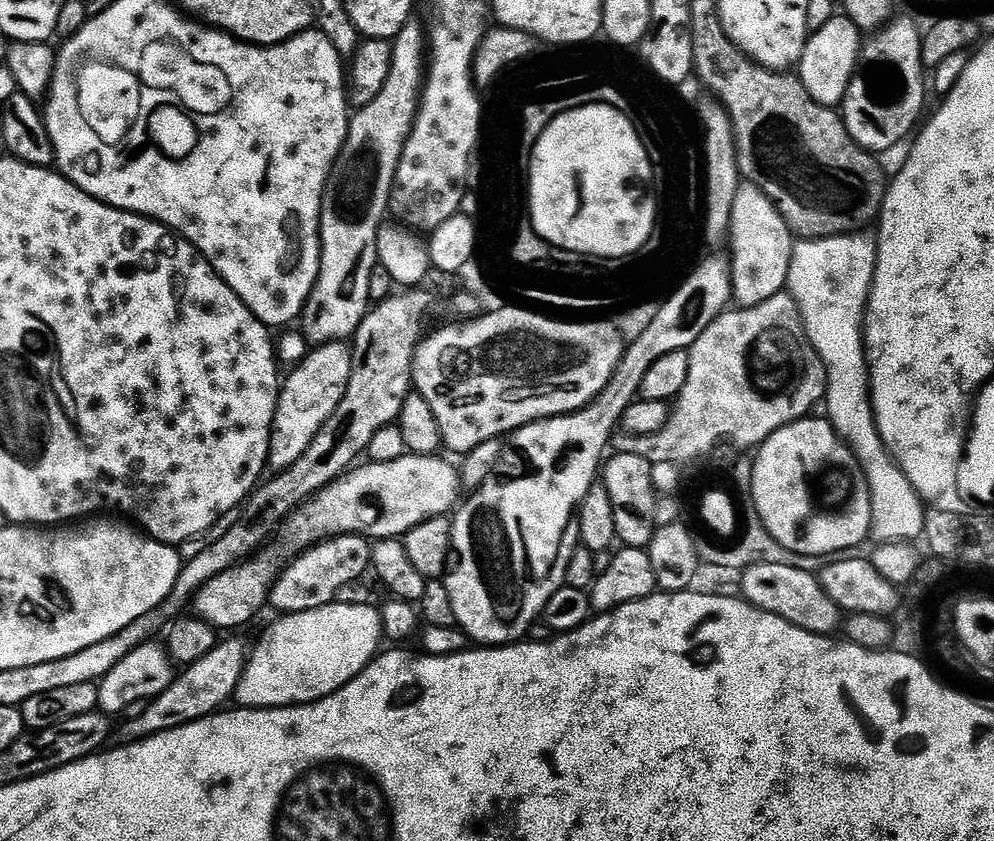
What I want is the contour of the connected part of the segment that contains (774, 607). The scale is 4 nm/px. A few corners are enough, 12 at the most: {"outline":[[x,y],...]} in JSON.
{"outline":[[743,569],[743,599],[818,636],[841,609],[813,573]]}

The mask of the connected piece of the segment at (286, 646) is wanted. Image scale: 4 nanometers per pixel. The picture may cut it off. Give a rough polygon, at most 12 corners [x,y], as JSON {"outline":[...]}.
{"outline":[[380,608],[281,615],[251,649],[241,708],[313,704],[361,676]]}

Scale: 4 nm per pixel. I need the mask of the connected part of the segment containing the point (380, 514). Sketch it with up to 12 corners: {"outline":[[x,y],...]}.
{"outline":[[440,454],[361,463],[305,500],[289,540],[395,540],[461,499]]}

